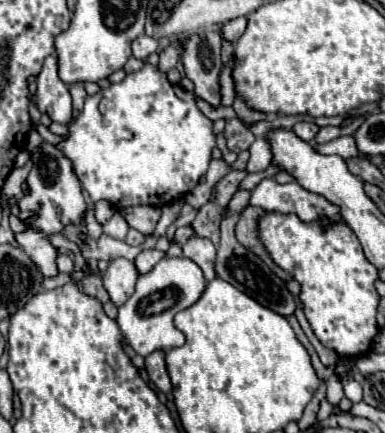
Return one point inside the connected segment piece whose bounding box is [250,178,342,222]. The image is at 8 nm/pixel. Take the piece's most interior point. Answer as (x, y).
(269, 195)

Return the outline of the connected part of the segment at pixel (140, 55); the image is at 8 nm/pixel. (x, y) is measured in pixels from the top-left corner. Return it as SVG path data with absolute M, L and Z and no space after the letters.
M146 34L138 36L134 42L132 42L132 56L138 58L138 60L146 60L152 52L158 50L158 42Z

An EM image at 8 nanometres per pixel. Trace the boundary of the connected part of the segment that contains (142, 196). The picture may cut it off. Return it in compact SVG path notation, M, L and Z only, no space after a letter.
M144 62L142 70L126 74L118 84L110 84L92 96L86 96L82 112L68 122L68 134L56 148L72 162L74 174L82 184L82 190L92 202L106 200L118 210L130 206L166 206L180 200L194 190L200 178L206 174L212 160L212 148L216 136L212 132L212 120L202 114L194 94L172 84L158 66Z

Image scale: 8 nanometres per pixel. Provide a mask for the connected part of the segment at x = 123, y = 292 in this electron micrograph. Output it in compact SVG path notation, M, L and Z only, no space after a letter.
M116 258L110 262L106 272L102 274L102 280L104 280L104 288L110 294L110 300L116 306L122 306L128 300L128 296L134 290L136 278L138 278L138 270L132 260Z

